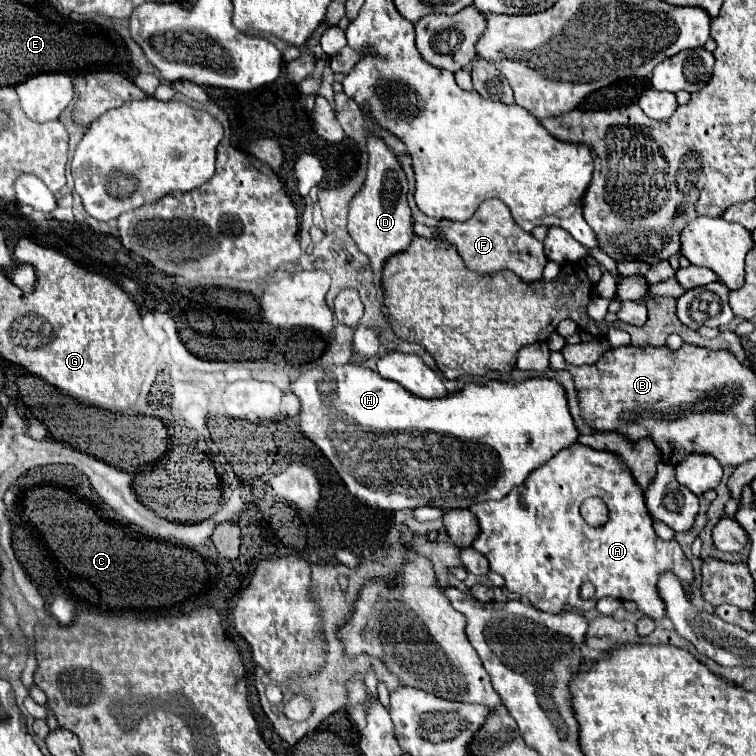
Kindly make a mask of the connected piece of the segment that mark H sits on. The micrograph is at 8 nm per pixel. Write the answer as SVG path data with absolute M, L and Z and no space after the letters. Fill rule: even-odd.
M345 364L345 366L319 366L319 368L313 368L313 370L305 372L303 376L299 376L297 380L293 380L289 390L293 394L297 394L299 400L301 400L301 432L321 448L321 452L329 458L329 462L333 464L337 474L343 478L347 490L359 502L363 502L371 508L383 510L383 512L395 512L395 510L403 510L403 508L413 510L413 508L419 508L419 506L435 506L435 508L441 508L441 510L469 508L471 504L477 504L477 502L501 500L515 486L521 486L533 470L541 468L557 452L561 452L563 448L569 448L571 444L575 444L579 440L579 430L575 428L573 416L571 416L569 406L567 406L565 388L557 380L551 380L551 378L529 378L529 380L523 380L523 382L489 380L487 384L469 382L469 384L465 384L463 390L459 390L455 394L435 398L435 400L425 400L425 398L419 398L419 396L407 392L401 384L395 384L393 380L383 380L377 372L373 372L373 370L369 370L361 364ZM327 428L335 428L335 430L345 432L345 434L331 434L331 432L327 432ZM425 438L431 438L431 448L425 444Z

